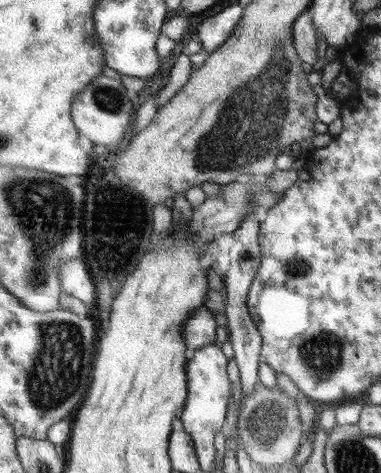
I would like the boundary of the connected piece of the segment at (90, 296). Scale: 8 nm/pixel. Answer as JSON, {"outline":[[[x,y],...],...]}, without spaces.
{"outline":[[[72,258],[58,266],[59,283],[63,292],[87,303],[94,303],[96,298],[95,281],[88,274],[84,260]]]}

